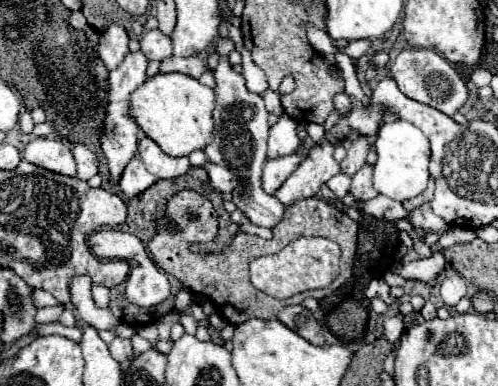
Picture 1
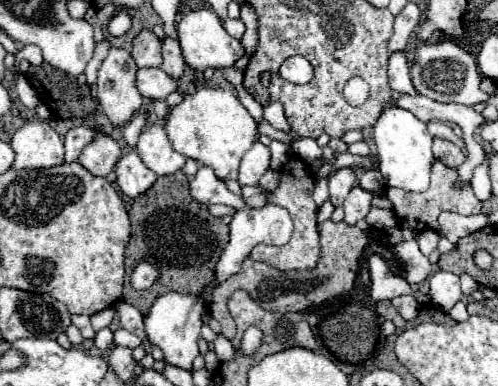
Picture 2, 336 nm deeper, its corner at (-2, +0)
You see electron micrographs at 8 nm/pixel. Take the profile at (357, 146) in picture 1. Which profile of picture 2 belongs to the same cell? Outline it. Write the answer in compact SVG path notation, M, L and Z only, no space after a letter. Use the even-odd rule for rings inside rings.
M343 167L339 171L335 171L329 179L329 193L331 193L331 201L333 205L341 205L347 197L347 193L351 191L351 187L357 183L357 175L353 167Z

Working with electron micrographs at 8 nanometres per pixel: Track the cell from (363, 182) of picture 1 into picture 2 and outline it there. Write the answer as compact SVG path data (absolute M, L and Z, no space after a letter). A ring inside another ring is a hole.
M355 185L349 191L349 195L347 195L345 203L343 203L343 207L345 207L345 221L349 225L355 225L359 219L363 219L367 215L367 211L371 209L371 199L373 199L373 193L369 193L363 187Z

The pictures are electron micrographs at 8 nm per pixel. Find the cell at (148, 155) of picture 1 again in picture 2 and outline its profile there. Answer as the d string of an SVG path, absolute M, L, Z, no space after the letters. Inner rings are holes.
M147 125L137 141L137 153L157 175L173 175L183 169L187 157L175 153L161 125Z

